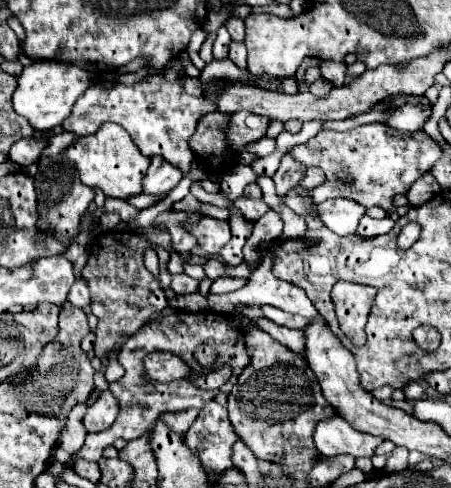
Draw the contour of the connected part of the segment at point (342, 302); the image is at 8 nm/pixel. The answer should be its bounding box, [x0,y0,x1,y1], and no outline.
[331,282,375,346]

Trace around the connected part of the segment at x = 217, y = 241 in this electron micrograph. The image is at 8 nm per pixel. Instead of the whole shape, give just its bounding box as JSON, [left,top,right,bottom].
[183,214,231,254]

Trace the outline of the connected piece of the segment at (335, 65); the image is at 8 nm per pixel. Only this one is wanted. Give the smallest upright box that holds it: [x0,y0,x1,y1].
[321,60,345,86]

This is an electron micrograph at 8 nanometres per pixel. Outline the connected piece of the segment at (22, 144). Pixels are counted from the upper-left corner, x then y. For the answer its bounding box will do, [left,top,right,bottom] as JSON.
[9,138,47,166]

